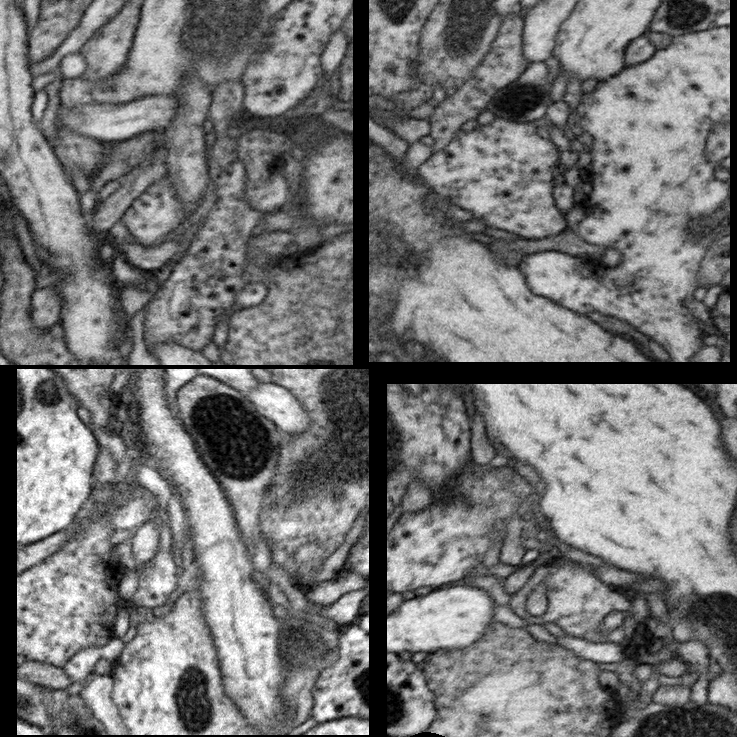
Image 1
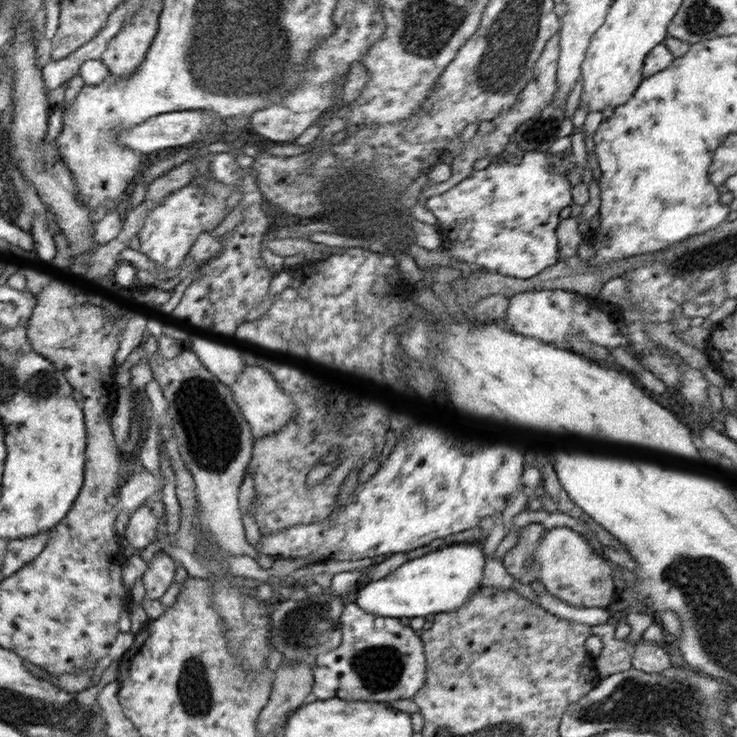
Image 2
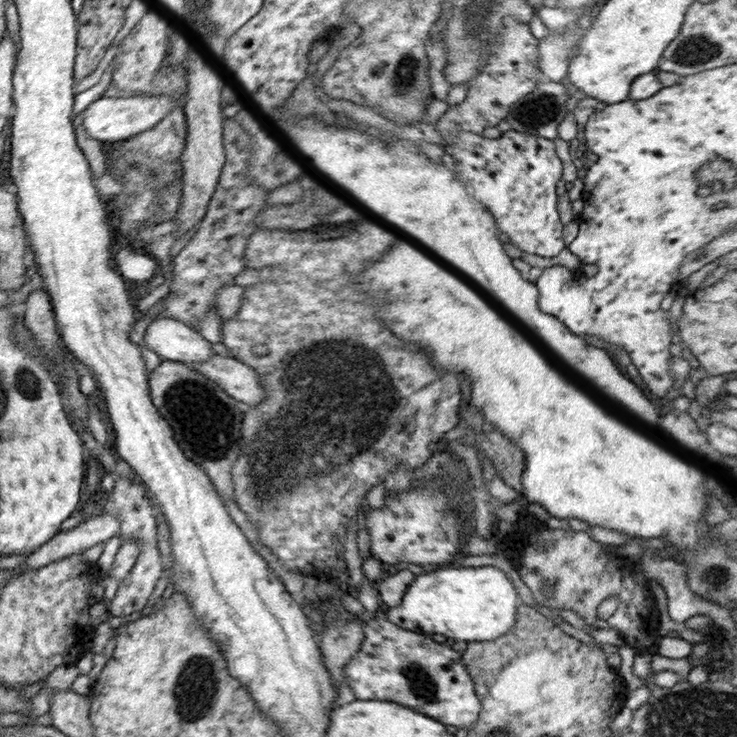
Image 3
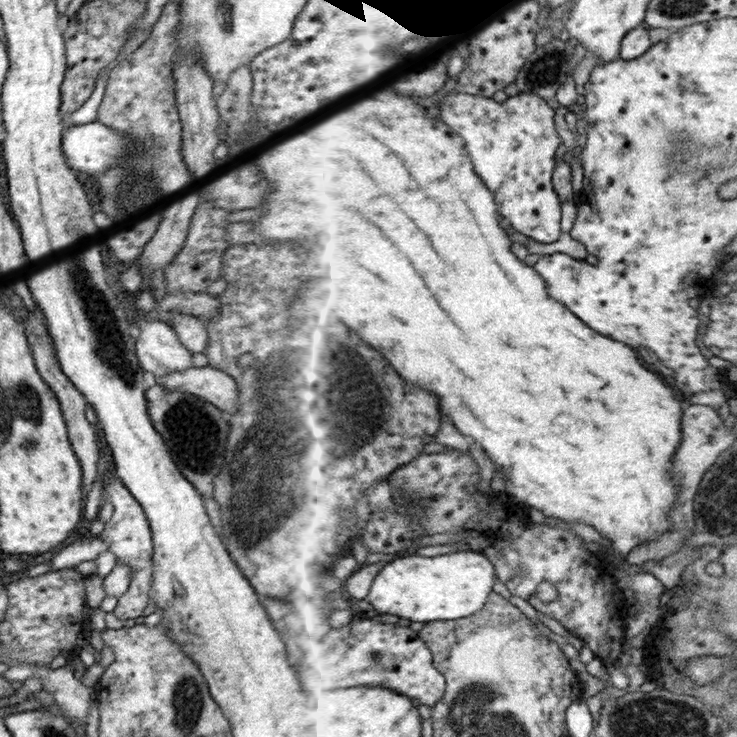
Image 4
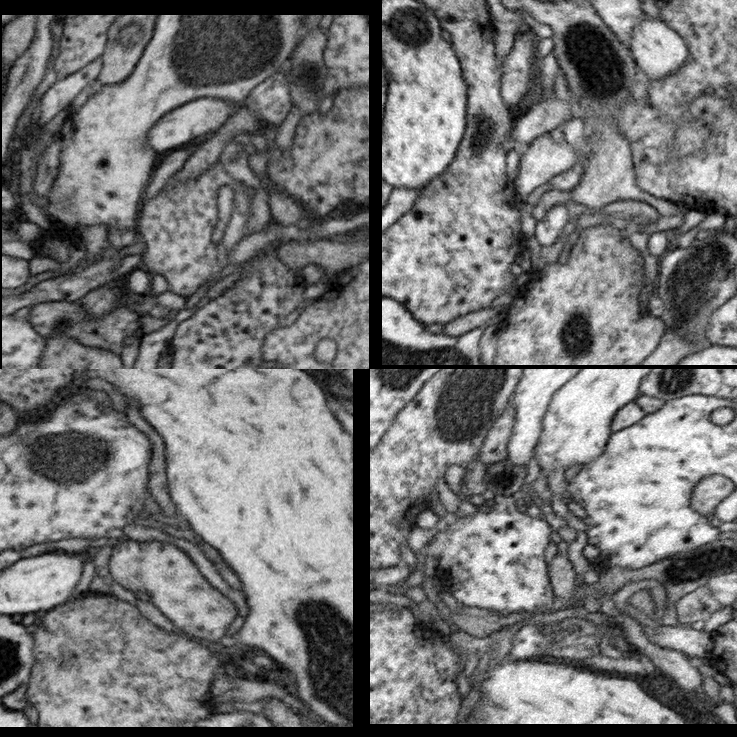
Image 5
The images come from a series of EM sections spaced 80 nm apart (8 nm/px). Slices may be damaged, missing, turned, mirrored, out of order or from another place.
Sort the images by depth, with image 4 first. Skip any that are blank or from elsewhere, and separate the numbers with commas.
4, 3, 1, 2, 5

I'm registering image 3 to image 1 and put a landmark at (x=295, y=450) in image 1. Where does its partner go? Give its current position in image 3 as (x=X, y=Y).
(x=266, y=429)

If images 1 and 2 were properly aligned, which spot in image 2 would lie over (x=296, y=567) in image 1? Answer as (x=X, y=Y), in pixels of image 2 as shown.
(x=280, y=555)

